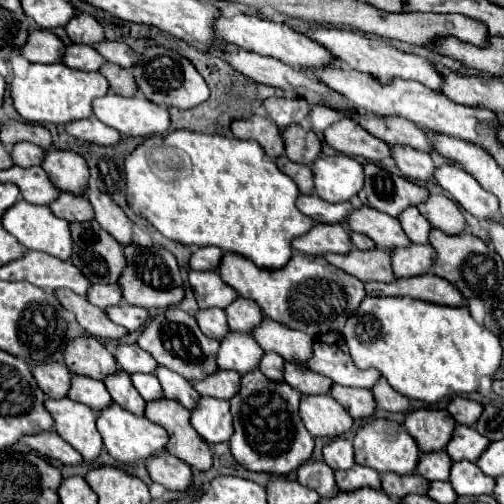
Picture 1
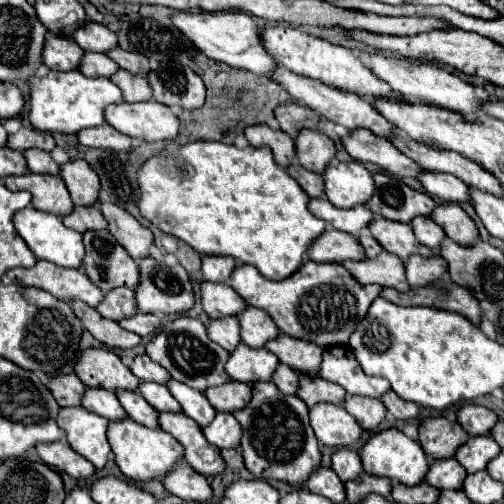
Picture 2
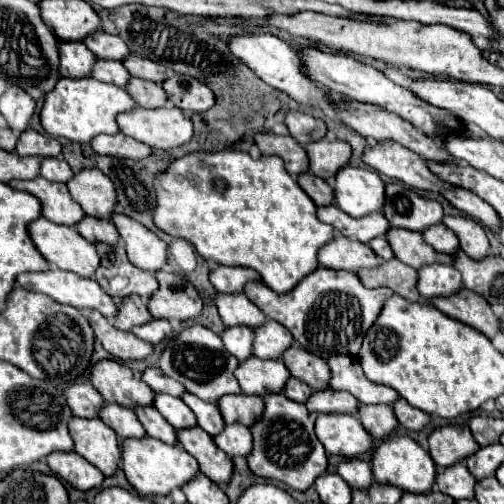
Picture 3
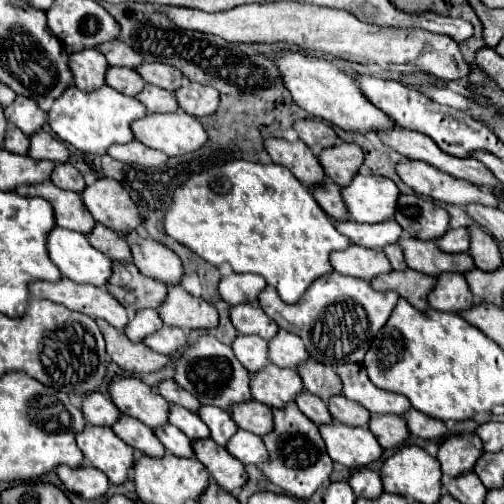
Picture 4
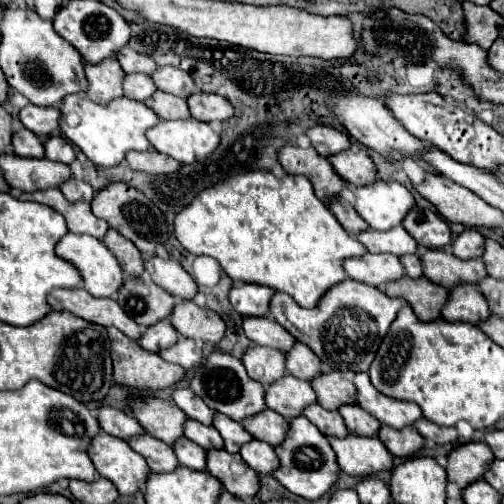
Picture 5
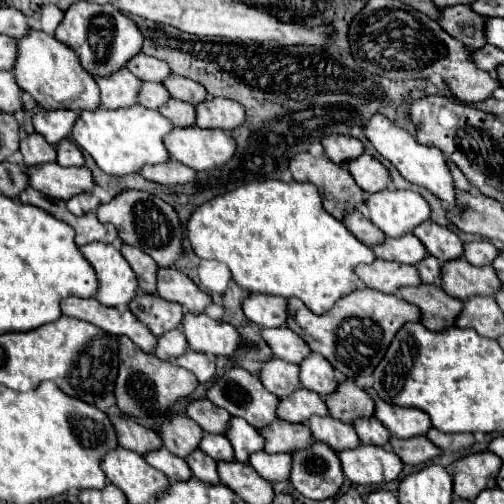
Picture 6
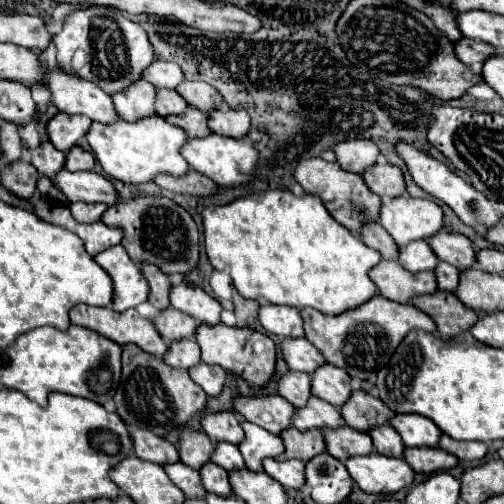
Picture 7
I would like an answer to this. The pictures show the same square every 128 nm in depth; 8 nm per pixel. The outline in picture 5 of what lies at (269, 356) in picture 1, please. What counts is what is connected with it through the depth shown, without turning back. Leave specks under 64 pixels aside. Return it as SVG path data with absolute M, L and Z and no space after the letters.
M310 404L306 410L304 410L304 416L314 424L318 426L318 430L324 434L324 436L336 436L336 438L344 438L348 436L348 430L346 430L346 424L342 420L342 416L334 410L326 410L322 408L320 404Z

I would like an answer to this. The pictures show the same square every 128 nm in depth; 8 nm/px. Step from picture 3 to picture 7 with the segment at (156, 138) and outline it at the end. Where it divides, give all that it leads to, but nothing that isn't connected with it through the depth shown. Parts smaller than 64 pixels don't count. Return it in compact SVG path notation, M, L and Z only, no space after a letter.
M210 134L206 138L188 138L184 142L182 156L196 172L208 176L210 180L214 180L216 184L222 184L222 186L238 186L238 184L248 182L252 176L252 170L256 168L256 162L258 162L258 152L256 152L256 148L250 146L248 140L244 140L244 138L234 140L234 138L226 138L226 136L218 136L218 134Z

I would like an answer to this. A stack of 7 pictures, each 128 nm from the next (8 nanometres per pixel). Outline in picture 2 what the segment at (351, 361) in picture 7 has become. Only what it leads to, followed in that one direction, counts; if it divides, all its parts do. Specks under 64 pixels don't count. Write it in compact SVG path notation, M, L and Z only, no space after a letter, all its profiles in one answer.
M306 260L298 272L288 280L268 280L248 264L236 266L228 282L248 306L262 308L276 322L280 332L306 338L320 348L332 344L348 344L350 334L356 330L356 324L366 316L368 306L376 296L380 296L382 286L378 284L360 284L342 264L316 264Z

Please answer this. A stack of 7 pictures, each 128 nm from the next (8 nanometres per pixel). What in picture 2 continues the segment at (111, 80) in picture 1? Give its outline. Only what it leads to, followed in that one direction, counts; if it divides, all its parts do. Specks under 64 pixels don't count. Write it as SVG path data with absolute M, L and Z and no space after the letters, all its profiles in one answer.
M118 70L110 76L110 80L122 90L122 96L126 102L148 102L148 100L152 100L152 88L150 88L146 76Z

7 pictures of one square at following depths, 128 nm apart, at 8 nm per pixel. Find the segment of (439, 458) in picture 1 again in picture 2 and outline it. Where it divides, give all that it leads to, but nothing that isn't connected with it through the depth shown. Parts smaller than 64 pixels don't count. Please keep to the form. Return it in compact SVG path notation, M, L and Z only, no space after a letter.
M444 458L444 460L430 462L430 468L424 476L424 480L438 490L444 490L444 488L460 490L464 478L466 478L466 472L458 464L456 458Z

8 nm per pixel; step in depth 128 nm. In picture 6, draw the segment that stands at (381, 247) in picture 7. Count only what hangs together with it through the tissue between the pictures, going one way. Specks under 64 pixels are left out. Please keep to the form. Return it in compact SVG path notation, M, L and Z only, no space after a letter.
M356 208L346 212L344 218L342 218L342 224L360 240L364 242L366 246L374 246L374 244L380 244L384 240L384 234L380 232L380 228L376 228L366 216L362 216Z

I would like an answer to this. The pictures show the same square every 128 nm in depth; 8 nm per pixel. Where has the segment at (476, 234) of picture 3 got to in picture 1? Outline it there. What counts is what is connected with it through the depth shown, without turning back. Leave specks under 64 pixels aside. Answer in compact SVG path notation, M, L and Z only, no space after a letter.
M430 194L424 204L418 204L418 210L434 228L440 228L446 234L458 234L464 228L462 212L458 210L456 202L444 194Z

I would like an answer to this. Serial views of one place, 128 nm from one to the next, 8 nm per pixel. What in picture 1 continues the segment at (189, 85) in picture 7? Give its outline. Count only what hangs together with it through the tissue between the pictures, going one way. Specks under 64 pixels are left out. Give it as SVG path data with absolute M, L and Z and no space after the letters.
M102 40L100 44L94 44L94 50L102 54L108 62L114 62L122 68L132 68L136 62L136 56L132 54L130 46L124 42L112 42L112 40Z

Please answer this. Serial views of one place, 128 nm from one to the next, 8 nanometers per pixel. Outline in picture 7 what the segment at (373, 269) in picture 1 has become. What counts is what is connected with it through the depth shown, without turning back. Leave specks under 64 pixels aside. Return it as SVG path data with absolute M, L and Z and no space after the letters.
M436 290L434 294L414 296L410 304L426 312L436 322L436 330L444 340L450 340L470 330L470 326L476 324L478 320L476 312L466 308L456 296L452 296L452 292L444 290Z

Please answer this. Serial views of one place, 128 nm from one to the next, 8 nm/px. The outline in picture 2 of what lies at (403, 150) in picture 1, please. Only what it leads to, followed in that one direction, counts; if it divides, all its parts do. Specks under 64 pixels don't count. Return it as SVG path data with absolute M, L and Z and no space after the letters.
M420 172L416 178L424 190L432 196L438 196L446 202L468 202L468 186L452 176L452 174L442 174L442 172Z

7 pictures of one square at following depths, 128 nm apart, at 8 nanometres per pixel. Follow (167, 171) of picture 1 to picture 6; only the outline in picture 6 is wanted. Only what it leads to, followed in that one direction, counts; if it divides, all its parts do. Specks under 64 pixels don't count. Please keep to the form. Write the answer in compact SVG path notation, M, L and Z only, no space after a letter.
M246 182L236 190L230 190L198 206L186 222L186 232L192 250L200 258L224 262L232 272L232 280L244 290L300 298L314 314L328 312L340 296L360 288L362 280L354 274L354 268L358 264L370 264L376 258L366 244L356 240L340 220L322 208L316 186L308 182Z

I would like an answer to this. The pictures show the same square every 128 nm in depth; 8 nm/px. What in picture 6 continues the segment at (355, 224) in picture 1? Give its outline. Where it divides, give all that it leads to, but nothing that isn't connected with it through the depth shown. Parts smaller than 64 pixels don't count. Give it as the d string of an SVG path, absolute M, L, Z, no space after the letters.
M464 258L442 264L440 282L444 292L460 300L474 294L494 296L502 286L492 266L472 266Z

